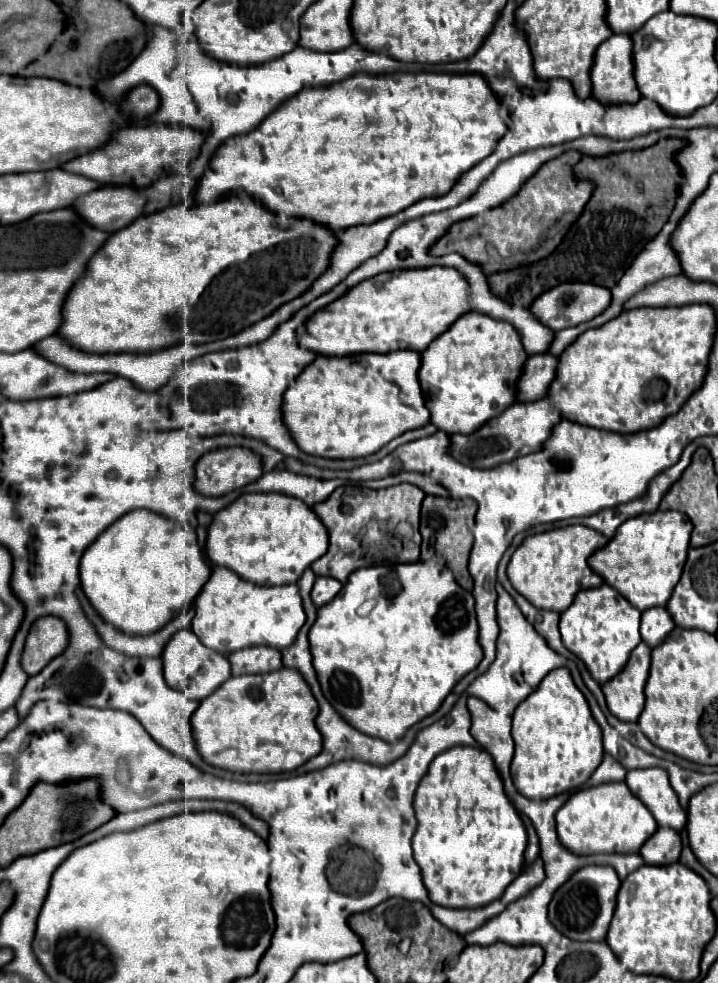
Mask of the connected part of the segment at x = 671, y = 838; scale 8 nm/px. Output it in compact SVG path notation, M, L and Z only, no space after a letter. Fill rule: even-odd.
M659 828L641 848L639 852L645 860L645 864L653 866L665 866L675 864L681 854L681 838L675 830Z

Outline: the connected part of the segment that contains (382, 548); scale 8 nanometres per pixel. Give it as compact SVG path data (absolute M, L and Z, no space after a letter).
M397 484L383 490L341 486L325 502L313 506L329 534L327 552L311 564L315 576L331 576L341 584L359 568L405 564L419 560L419 510L425 494L413 484Z

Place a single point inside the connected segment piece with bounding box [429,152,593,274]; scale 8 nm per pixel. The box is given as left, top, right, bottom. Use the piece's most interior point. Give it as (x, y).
(529, 225)

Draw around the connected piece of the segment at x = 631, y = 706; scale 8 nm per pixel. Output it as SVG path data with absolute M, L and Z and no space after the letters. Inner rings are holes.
M643 642L631 652L627 666L603 686L607 706L621 722L637 722L645 704L645 682L649 678L649 654Z

